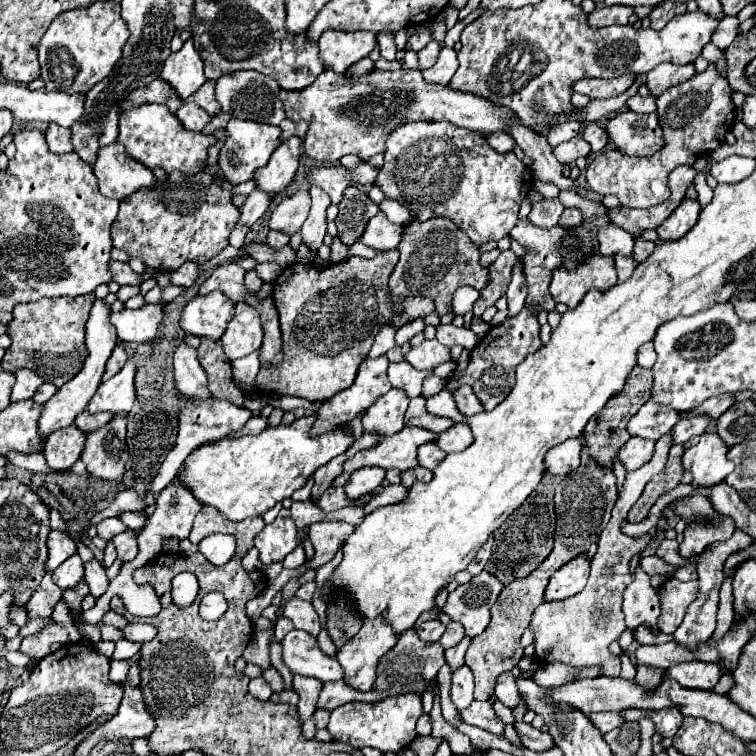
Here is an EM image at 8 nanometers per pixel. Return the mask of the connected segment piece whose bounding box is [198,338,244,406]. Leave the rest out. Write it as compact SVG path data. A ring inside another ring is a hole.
M202 338L202 344L198 348L200 364L206 370L208 376L208 390L214 398L228 400L236 406L244 404L242 392L232 384L232 366L230 360L224 356L218 340Z

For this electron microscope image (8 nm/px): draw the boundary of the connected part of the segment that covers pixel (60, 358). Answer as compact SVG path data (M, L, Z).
M84 294L76 298L44 298L36 302L16 304L12 312L12 324L8 326L12 344L6 350L2 362L16 362L10 366L28 366L30 370L40 374L44 382L52 382L56 388L66 384L80 372L82 362L88 354L84 346L84 330L94 300L94 294Z

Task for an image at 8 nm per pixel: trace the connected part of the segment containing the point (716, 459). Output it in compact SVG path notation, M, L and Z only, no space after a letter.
M704 432L696 446L690 446L682 454L682 468L692 472L692 484L706 488L720 484L734 470L732 460L726 458L728 446L718 434Z

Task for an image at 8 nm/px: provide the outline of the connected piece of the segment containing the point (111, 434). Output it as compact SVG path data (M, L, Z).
M114 414L108 426L86 434L86 446L80 458L90 474L104 480L122 480L124 464L130 456L126 446L126 422L126 416Z

